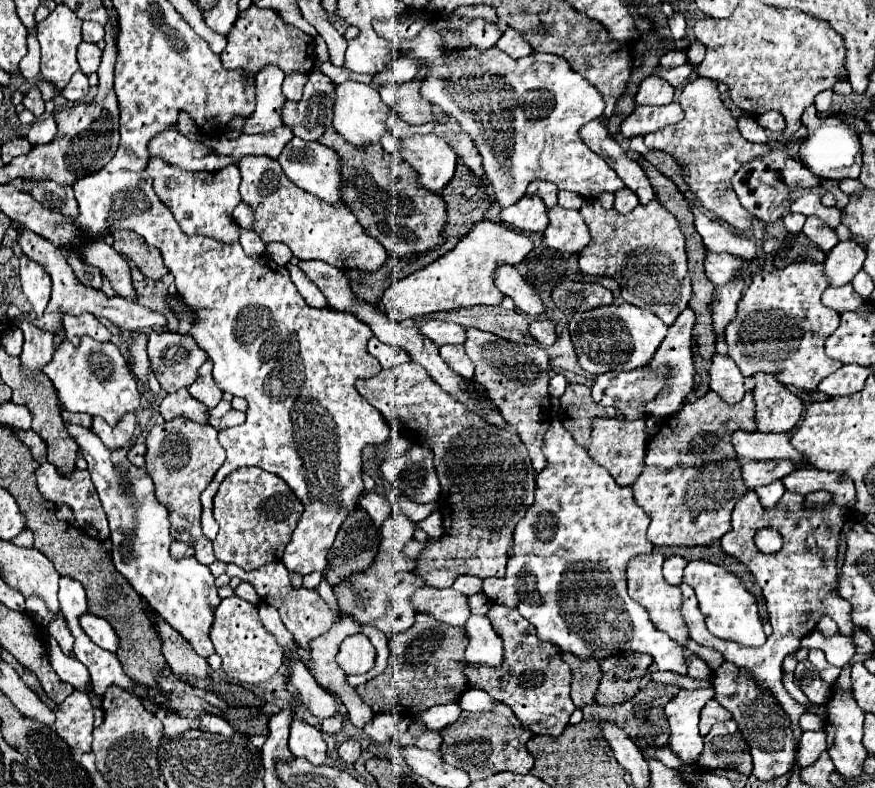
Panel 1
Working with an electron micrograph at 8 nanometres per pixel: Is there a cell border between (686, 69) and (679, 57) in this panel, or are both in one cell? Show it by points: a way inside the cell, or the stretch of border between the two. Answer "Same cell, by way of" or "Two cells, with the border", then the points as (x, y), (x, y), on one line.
Two cells, with the border (659, 66), (666, 67), (667, 69), (671, 70), (672, 68), (677, 68), (688, 62)

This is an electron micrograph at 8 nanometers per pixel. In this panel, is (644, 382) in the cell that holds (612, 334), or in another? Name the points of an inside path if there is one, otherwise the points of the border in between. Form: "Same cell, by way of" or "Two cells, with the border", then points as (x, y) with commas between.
Two cells, with the border (597, 376), (602, 375), (603, 373), (608, 373), (609, 371), (627, 372), (632, 371), (633, 369), (644, 368)

